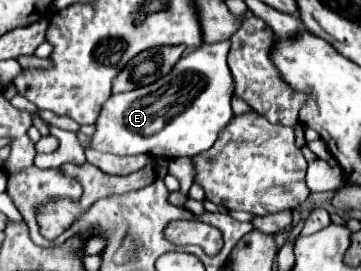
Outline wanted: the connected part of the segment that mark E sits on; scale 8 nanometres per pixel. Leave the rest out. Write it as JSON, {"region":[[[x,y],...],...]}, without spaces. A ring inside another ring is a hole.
{"region":[[[229,40],[199,46],[195,52],[181,56],[173,70],[149,86],[131,92],[113,94],[99,114],[97,130],[87,148],[117,156],[195,156],[209,150],[221,128],[233,118],[231,96],[233,76],[227,66]]]}

